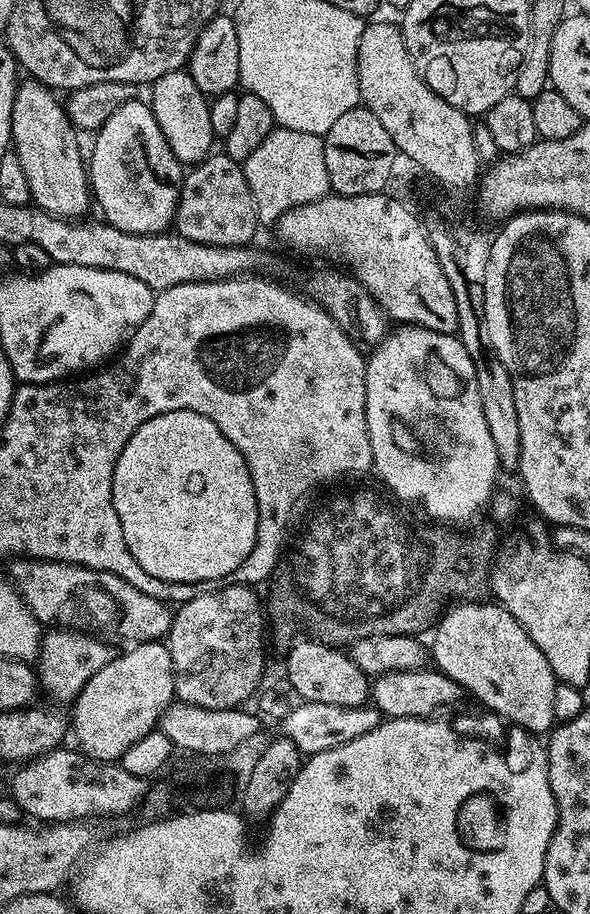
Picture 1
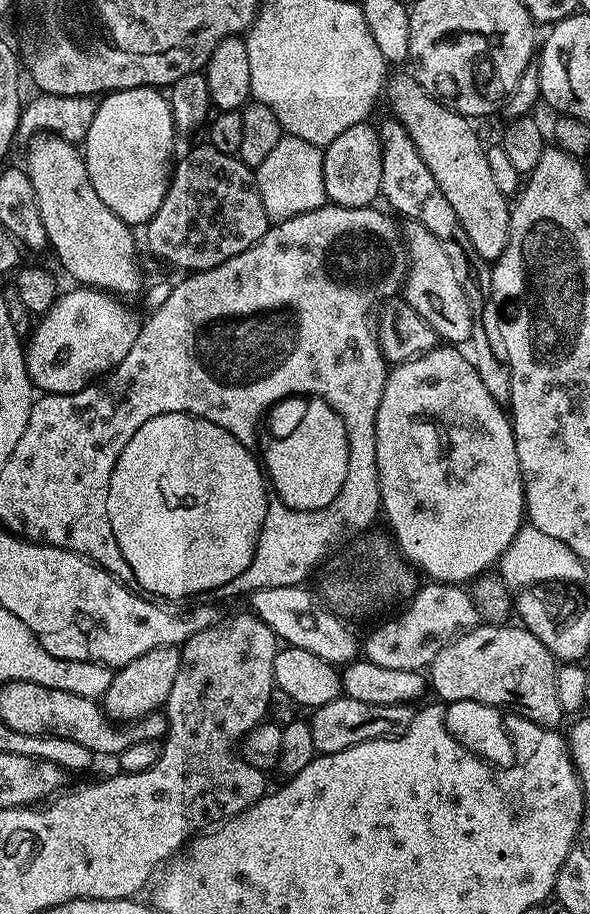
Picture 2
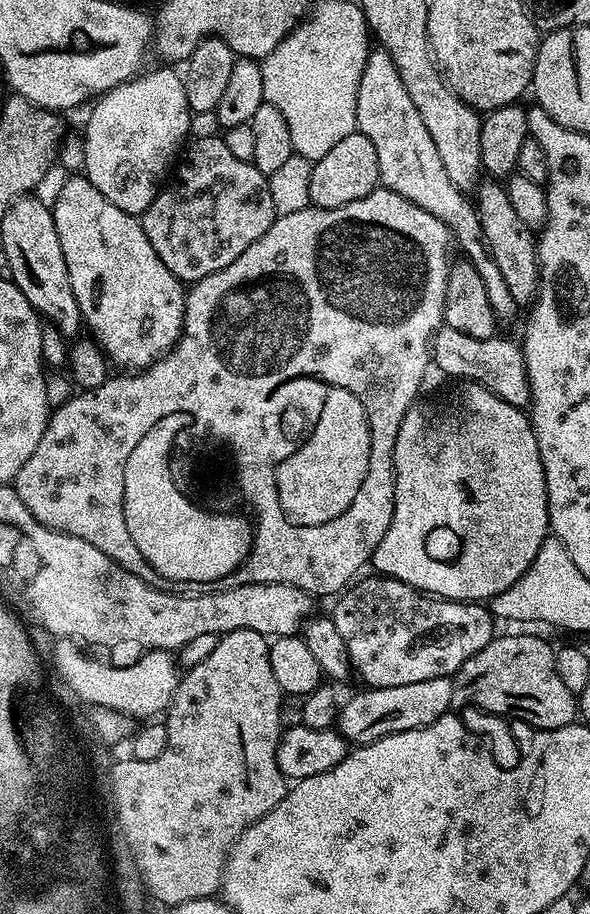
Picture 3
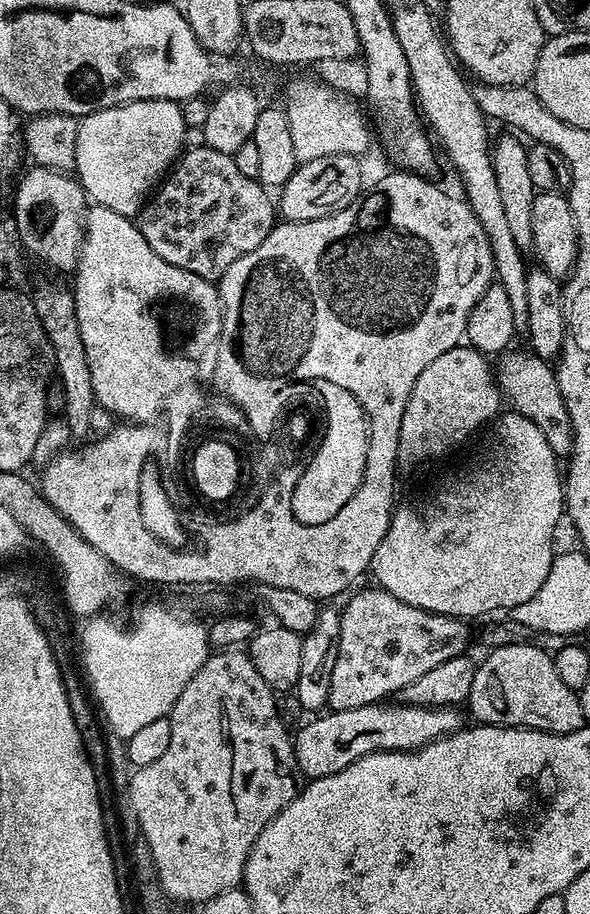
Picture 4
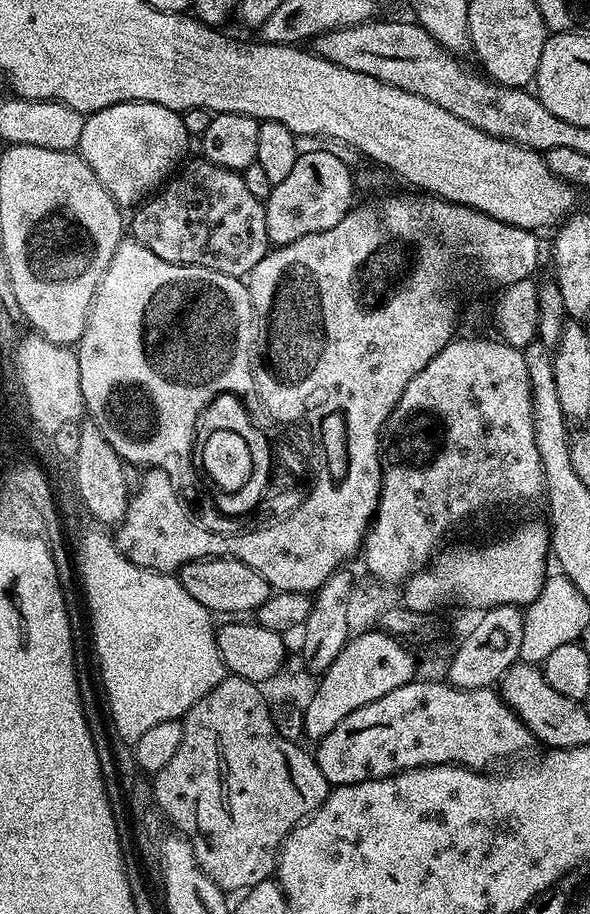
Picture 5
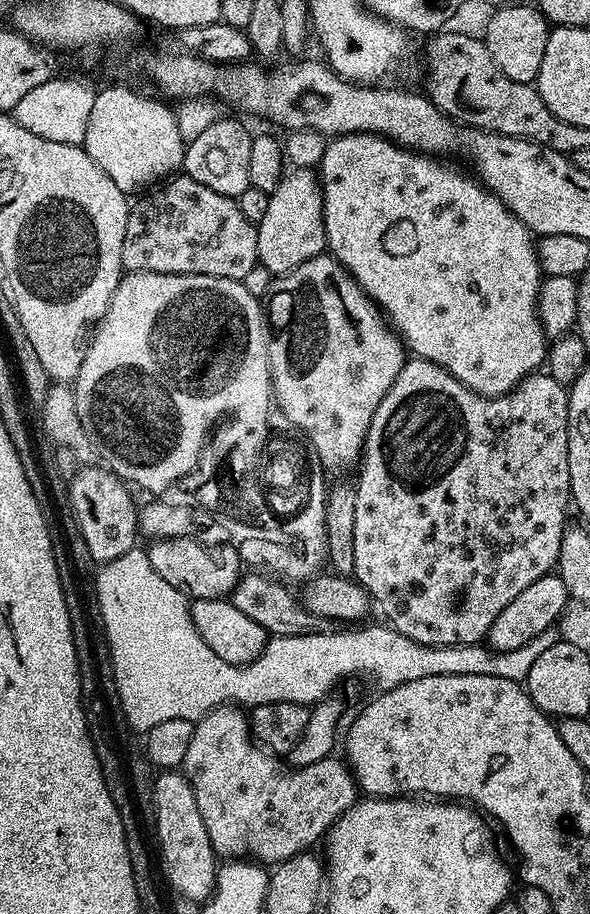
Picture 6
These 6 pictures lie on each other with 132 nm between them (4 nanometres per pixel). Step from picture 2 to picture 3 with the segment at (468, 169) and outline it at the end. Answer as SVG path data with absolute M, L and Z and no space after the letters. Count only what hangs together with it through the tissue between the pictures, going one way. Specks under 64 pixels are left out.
M500 182L481 183L474 193L474 203L476 211L480 214L482 222L482 230L486 234L486 242L490 246L490 254L494 258L494 262L498 262L498 270L502 270L502 278L506 282L506 286L510 286L510 294L512 295L511 303L531 305L536 299L536 293L540 286L540 267L536 261L536 242L537 237L534 235L533 229L526 226L526 222L522 222L522 218L518 218L518 214L514 214L514 206L510 206L510 198L508 197L508 189Z

